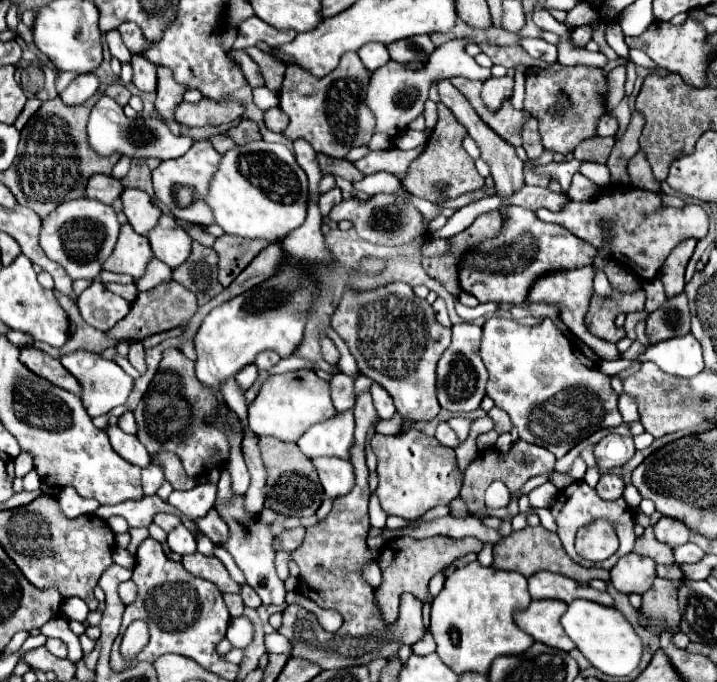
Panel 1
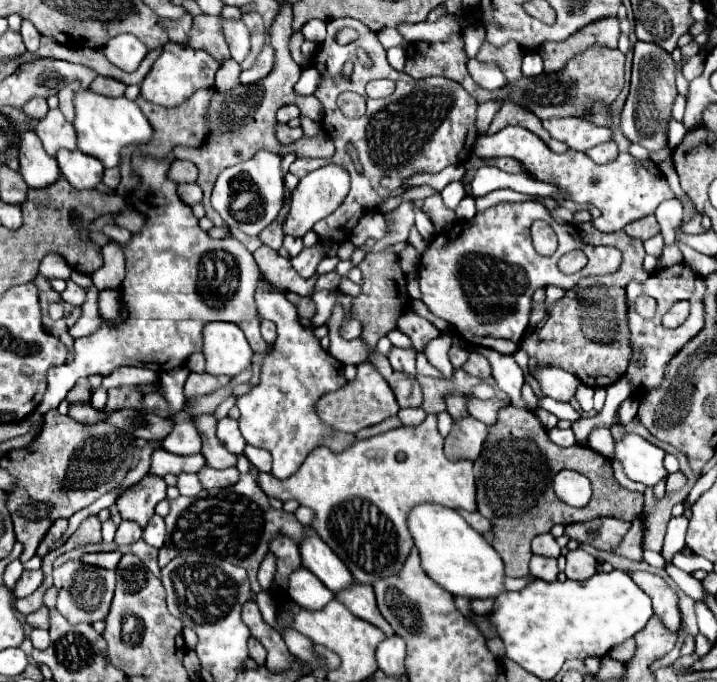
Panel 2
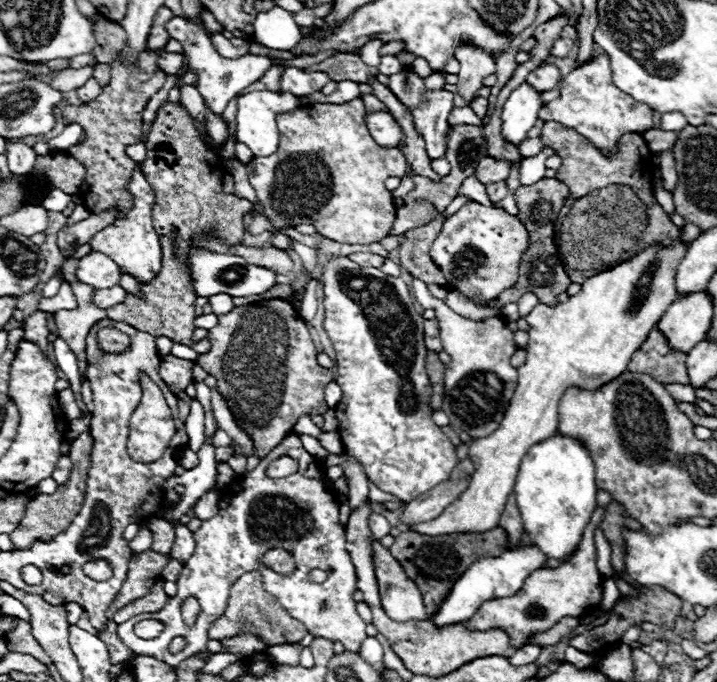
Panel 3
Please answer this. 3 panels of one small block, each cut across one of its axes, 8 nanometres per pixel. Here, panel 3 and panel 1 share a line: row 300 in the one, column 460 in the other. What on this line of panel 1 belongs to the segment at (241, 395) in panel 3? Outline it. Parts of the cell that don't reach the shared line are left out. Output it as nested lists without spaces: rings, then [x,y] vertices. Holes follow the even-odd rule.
[[[508,206],[498,236],[482,240],[470,248],[458,262],[458,284],[464,292],[476,296],[480,302],[522,304],[528,300],[532,284],[548,274],[590,266],[596,250],[588,242],[568,234],[568,230],[546,224],[536,218],[532,210]]]

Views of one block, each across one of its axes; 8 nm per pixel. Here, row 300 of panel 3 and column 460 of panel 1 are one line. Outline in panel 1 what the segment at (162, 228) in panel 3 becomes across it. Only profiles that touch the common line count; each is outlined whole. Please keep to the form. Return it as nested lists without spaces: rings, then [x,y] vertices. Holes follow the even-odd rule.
[[[438,102],[438,124],[432,130],[424,152],[410,164],[408,176],[402,180],[404,188],[410,194],[426,198],[434,204],[440,204],[444,200],[458,198],[460,194],[466,194],[470,190],[482,188],[484,178],[474,168],[474,160],[462,148],[462,138],[466,138],[466,134],[468,134],[466,128],[456,120],[452,110],[448,110],[448,106]],[[442,160],[444,160],[444,170],[442,170]]]

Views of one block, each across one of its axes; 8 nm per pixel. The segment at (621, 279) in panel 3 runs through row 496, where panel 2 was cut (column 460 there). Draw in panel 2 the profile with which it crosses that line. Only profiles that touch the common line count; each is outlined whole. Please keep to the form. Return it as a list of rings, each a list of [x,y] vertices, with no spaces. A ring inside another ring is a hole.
[[[428,414],[420,426],[400,426],[388,430],[384,434],[356,440],[352,446],[344,448],[342,452],[332,452],[326,446],[320,446],[308,454],[304,466],[284,482],[272,478],[272,474],[260,472],[258,474],[260,488],[282,502],[296,498],[302,506],[314,510],[312,528],[320,534],[320,538],[336,552],[336,556],[348,566],[354,580],[364,584],[374,584],[378,578],[388,578],[400,570],[408,550],[414,546],[412,536],[406,528],[408,510],[422,502],[442,504],[446,508],[462,508],[468,512],[476,510],[476,482],[472,474],[470,460],[450,462],[444,454],[444,438],[436,428],[436,416]]]

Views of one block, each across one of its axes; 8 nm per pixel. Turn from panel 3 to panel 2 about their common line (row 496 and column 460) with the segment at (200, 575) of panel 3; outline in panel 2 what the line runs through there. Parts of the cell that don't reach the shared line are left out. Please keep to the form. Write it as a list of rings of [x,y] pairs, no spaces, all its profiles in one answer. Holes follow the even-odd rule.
[[[532,200],[502,202],[478,212],[472,220],[462,222],[458,228],[446,228],[432,238],[418,266],[420,300],[434,316],[452,324],[456,334],[466,342],[512,356],[520,348],[520,338],[528,328],[534,290],[550,284],[570,290],[584,276],[612,274],[620,262],[622,254],[618,248],[580,242],[576,226],[556,224],[542,204]],[[536,220],[548,222],[558,236],[558,250],[552,256],[540,256],[532,246],[530,226]],[[576,248],[588,256],[588,264],[584,270],[566,276],[556,264],[562,254]]]

